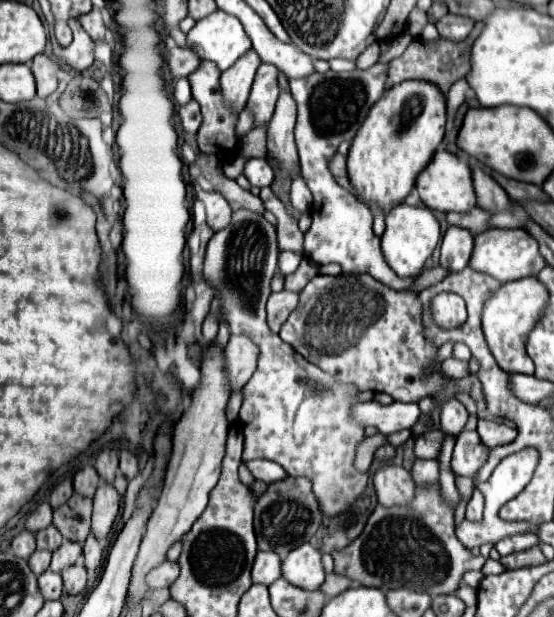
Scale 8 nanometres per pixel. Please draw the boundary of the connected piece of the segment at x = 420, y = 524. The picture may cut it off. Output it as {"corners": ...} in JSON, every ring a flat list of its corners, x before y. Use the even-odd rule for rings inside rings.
{"corners":[[439,482,437,484,417,484,415,498,407,506,385,508,379,504,369,516,361,536,357,536,343,550,337,550,331,554,335,560,335,572,349,576,353,582,359,582,361,586,373,586,379,590,391,590,391,588,405,586,415,592,429,592,431,596,453,594,461,584,463,572,481,570,487,560,483,556,473,556,467,548,463,548,453,528,455,528,455,508,443,500]]}

